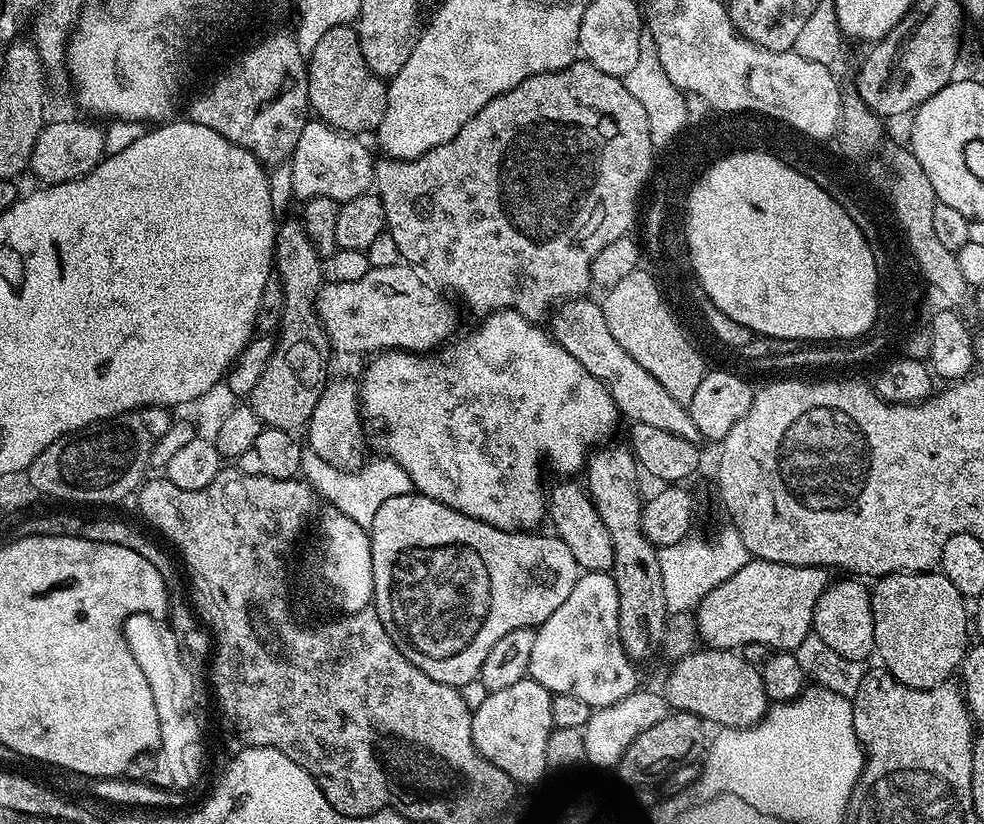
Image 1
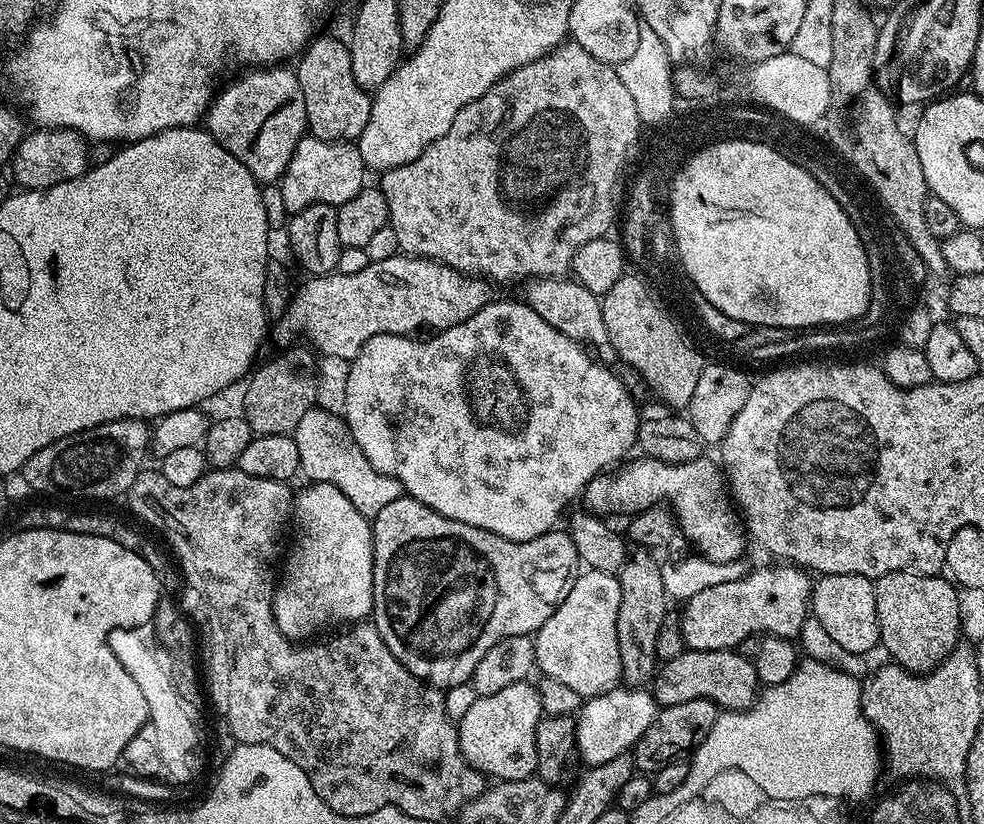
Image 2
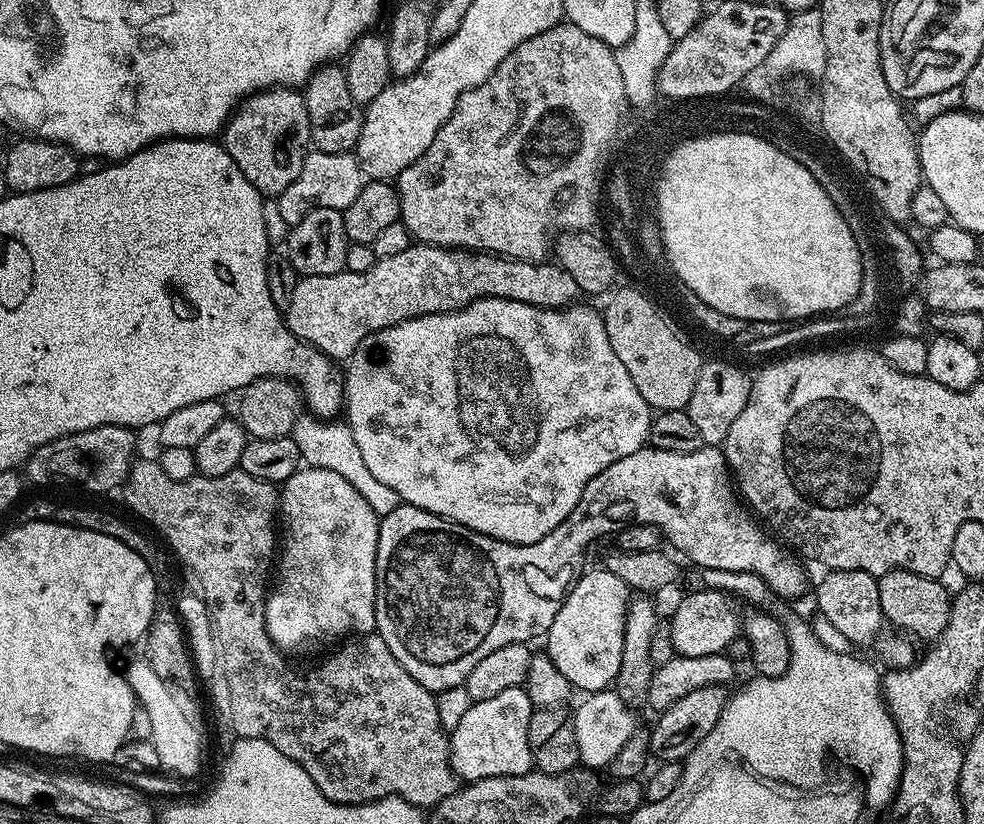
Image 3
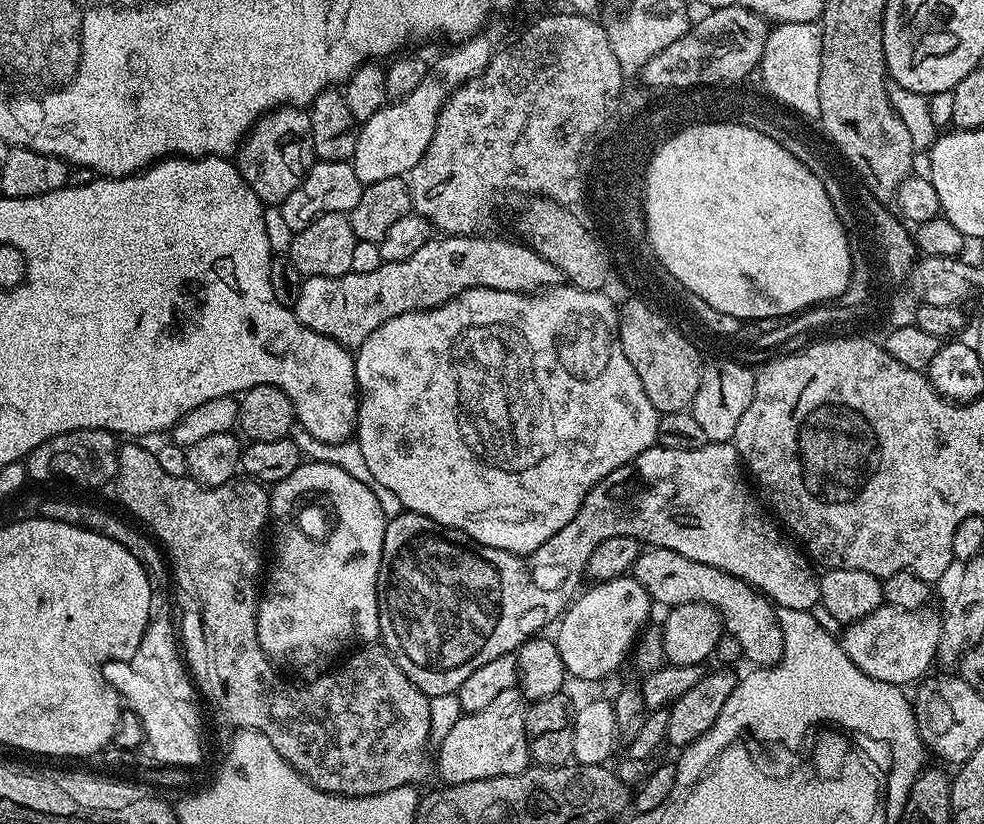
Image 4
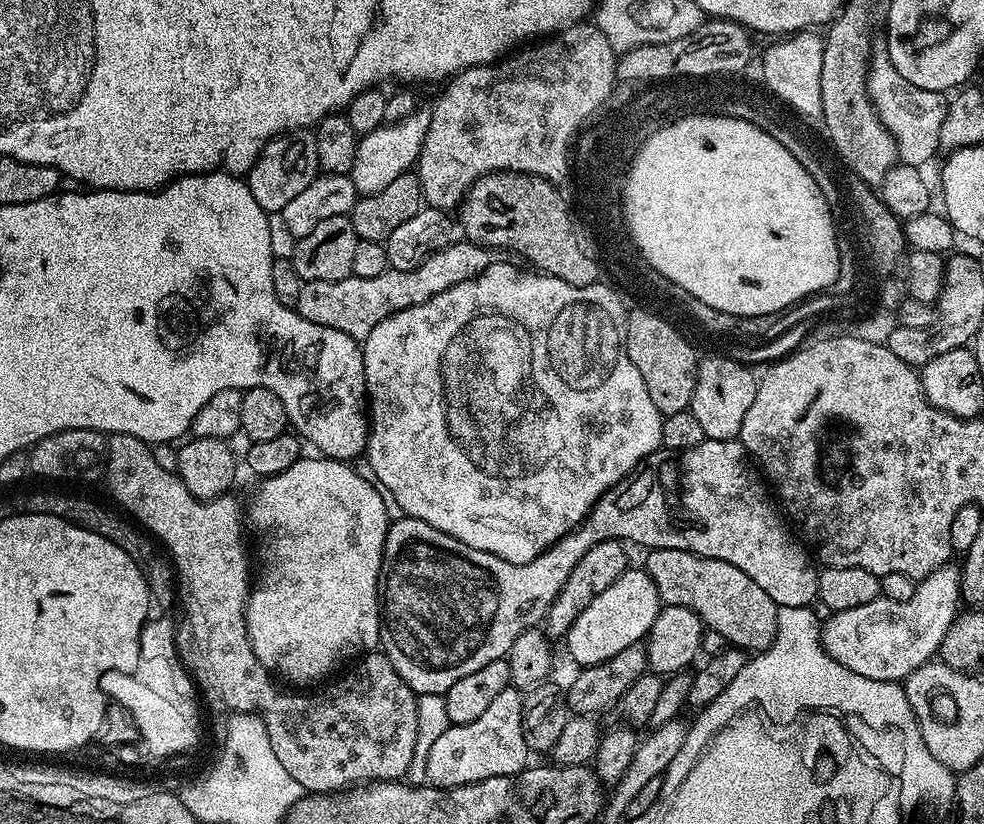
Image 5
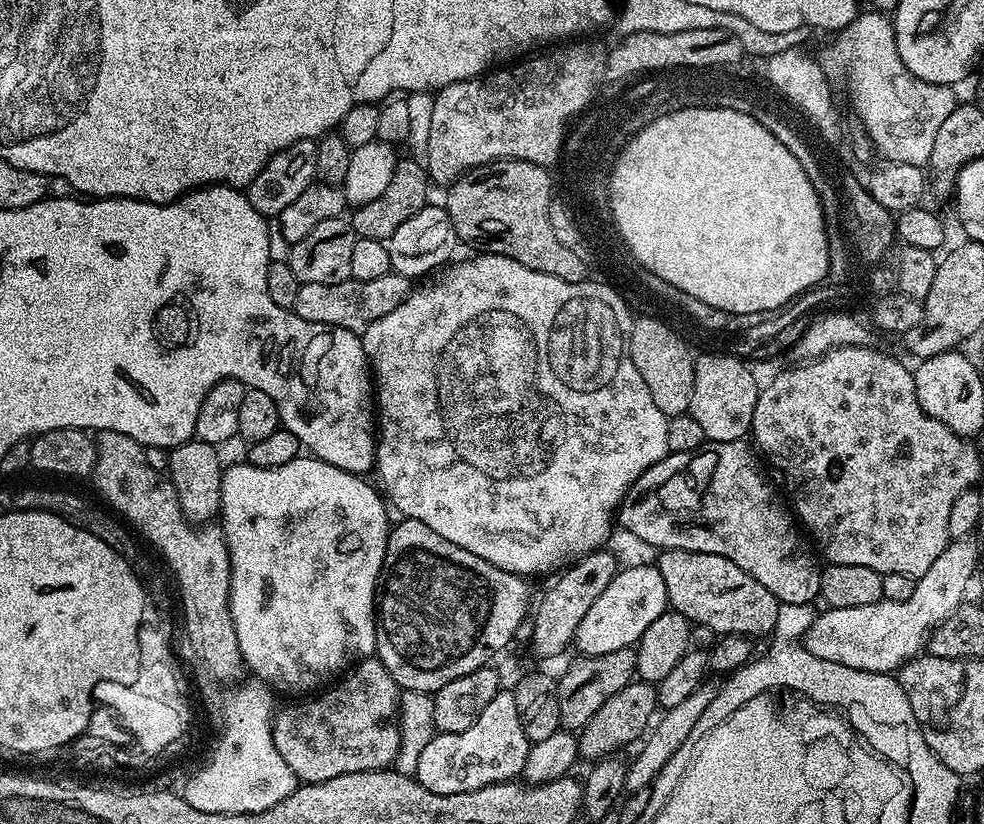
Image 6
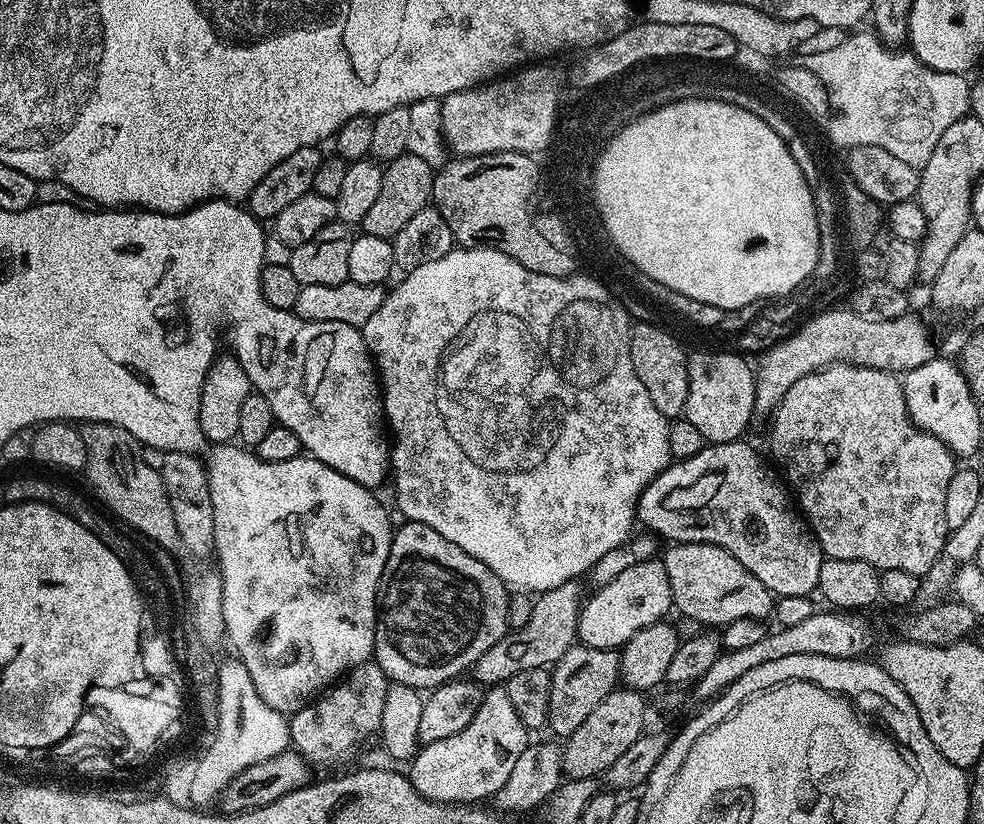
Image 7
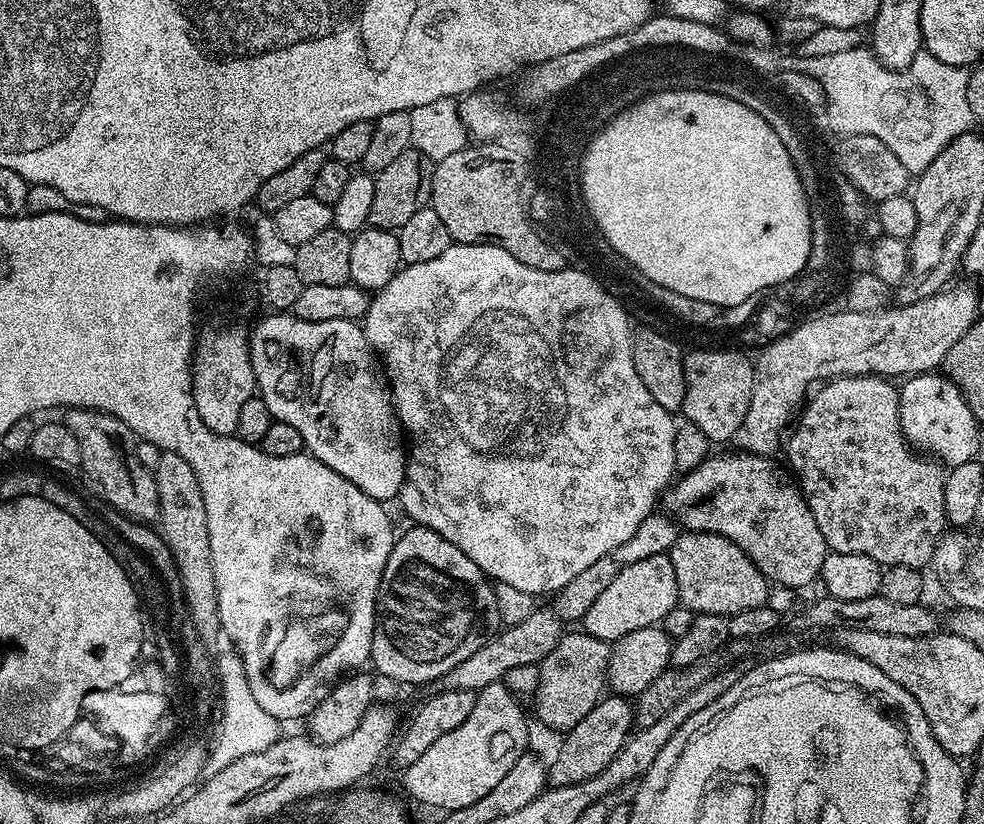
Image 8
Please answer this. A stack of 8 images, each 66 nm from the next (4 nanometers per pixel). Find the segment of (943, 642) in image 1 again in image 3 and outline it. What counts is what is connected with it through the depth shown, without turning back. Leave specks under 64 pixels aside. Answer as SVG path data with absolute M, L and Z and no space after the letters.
M895 568L893 572L887 572L879 577L878 598L882 602L882 614L885 621L905 632L905 637L913 641L928 640L935 642L946 630L952 602L950 592L940 585L941 581L935 576L923 576L907 572L901 568Z

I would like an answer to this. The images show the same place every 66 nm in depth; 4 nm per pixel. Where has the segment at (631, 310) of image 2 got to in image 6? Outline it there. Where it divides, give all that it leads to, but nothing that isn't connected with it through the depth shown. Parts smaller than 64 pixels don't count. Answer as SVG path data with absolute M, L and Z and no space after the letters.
M650 320L632 325L628 335L630 358L634 366L638 366L638 374L642 374L642 382L646 382L646 390L650 390L650 398L658 405L658 410L666 417L682 416L688 412L690 398L694 394L694 374L689 363L688 353L680 341L668 332L667 328Z

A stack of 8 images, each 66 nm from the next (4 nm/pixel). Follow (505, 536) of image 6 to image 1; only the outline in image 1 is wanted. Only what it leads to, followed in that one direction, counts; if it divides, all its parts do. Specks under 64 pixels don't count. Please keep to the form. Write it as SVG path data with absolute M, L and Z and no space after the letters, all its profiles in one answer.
M507 310L489 312L479 323L469 336L462 337L457 344L449 343L439 353L440 357L436 356L438 354L417 354L399 350L384 350L373 355L369 359L372 361L369 362L364 377L358 380L360 415L365 421L373 420L380 427L380 448L384 451L381 453L387 459L398 462L398 466L402 466L402 470L410 474L410 482L419 495L434 498L434 502L442 502L495 528L504 528L508 532L532 530L537 527L535 524L540 519L543 521L546 516L546 484L544 488L543 482L540 481L540 463L549 460L554 471L564 472L560 474L576 474L572 472L578 471L579 468L581 471L585 467L593 449L607 445L615 437L612 435L616 432L616 423L621 423L622 417L614 398L608 392L608 387L598 382L598 378L594 378L594 374L590 374L590 370L586 370L586 366L582 366L582 362L578 362L574 354L567 352L558 341L552 339L545 329L543 332L539 323Z

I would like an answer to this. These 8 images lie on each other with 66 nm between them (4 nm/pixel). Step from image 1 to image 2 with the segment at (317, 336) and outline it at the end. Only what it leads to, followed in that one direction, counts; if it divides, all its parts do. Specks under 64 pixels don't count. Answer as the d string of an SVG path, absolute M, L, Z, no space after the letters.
M292 346L281 351L278 354L281 356L266 361L260 369L257 367L247 377L249 390L246 395L243 417L255 435L282 434L286 436L295 433L298 421L306 415L306 410L310 410L317 403L317 357L307 347L304 348Z

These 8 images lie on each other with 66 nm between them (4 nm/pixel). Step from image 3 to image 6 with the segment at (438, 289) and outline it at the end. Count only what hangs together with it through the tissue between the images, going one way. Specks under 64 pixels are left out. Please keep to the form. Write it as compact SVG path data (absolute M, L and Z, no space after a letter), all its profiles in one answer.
M390 271L382 278L369 280L343 280L337 284L310 282L301 284L298 290L298 302L295 312L306 322L318 322L335 328L345 328L357 334L363 334L378 318L390 314L407 298L410 291L410 280L407 276L397 276Z

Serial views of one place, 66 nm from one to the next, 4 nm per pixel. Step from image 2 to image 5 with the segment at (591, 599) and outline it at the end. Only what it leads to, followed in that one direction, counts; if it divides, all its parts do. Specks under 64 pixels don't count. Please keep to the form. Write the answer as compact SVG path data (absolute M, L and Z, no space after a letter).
M624 572L613 584L606 586L606 590L602 590L602 594L598 594L582 614L578 614L574 626L570 626L566 643L573 662L576 666L601 664L626 650L626 646L641 643L654 626L661 607L658 586L654 586L648 572Z

